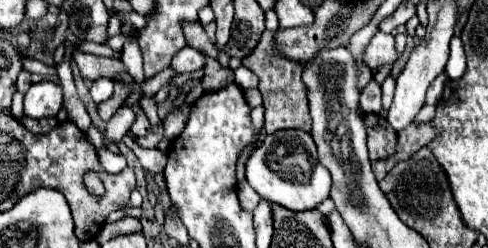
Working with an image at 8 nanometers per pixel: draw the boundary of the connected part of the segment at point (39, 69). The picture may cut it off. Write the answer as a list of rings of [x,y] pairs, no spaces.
[[[22,57],[22,67],[26,69],[26,71],[30,71],[30,73],[40,73],[40,75],[44,75],[44,77],[56,77],[56,69],[54,67],[46,67],[44,63],[40,63],[40,61],[36,61],[36,59],[28,59],[28,57]]]

